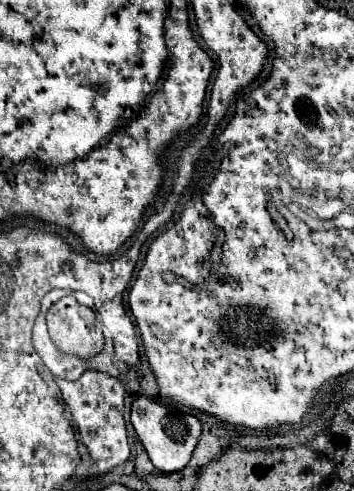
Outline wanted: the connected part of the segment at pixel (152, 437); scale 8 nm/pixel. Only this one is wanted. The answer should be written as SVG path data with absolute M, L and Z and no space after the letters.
M138 397L132 403L130 421L132 421L144 449L148 451L148 457L154 463L154 467L160 471L168 471L168 473L180 471L182 467L186 467L186 463L190 461L192 451L198 443L200 431L202 431L200 419L194 417L192 413L176 411L172 405L158 403L156 399L150 399L150 397Z

